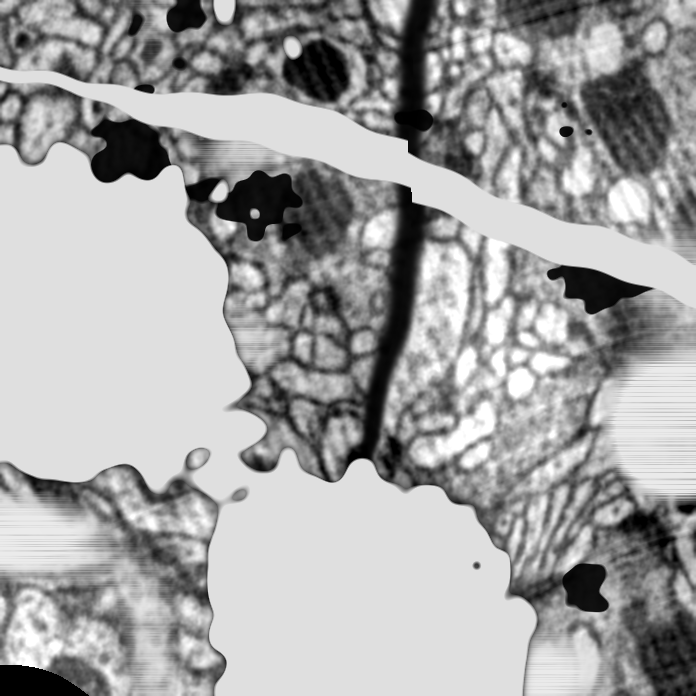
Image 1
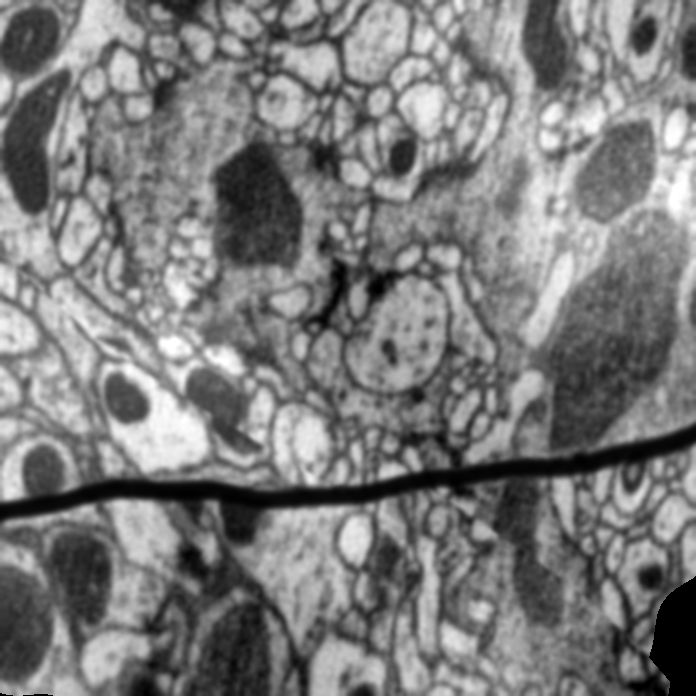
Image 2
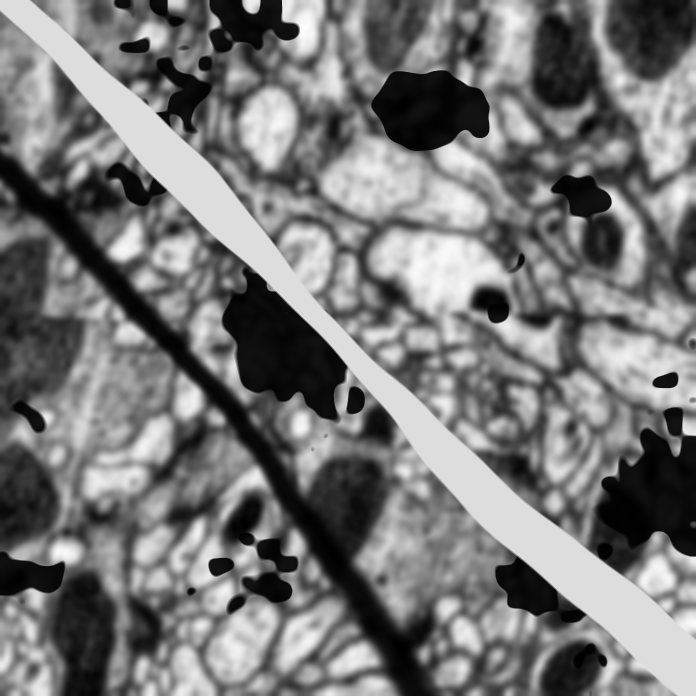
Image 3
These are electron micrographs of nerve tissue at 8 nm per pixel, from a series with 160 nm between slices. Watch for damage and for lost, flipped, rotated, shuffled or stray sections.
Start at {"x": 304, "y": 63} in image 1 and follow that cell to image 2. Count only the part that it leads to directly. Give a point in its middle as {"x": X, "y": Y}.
{"x": 284, "y": 104}

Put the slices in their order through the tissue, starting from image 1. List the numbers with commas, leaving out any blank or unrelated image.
1, 3, 2

